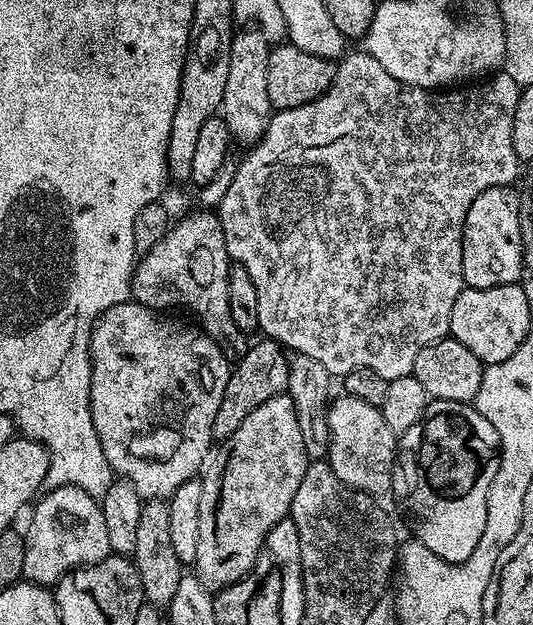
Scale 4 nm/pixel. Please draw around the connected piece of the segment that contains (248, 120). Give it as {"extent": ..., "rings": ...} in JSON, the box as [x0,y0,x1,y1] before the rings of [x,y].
{"extent":[220,30,272,146],"rings":[[[242,30],[246,32],[235,31],[231,38],[230,57],[228,58],[228,80],[224,85],[224,96],[220,109],[220,115],[223,122],[228,126],[231,137],[238,140],[245,146],[253,146],[262,139],[266,132],[266,127],[272,115],[272,109],[268,102],[268,54],[271,45],[257,30]]]}

